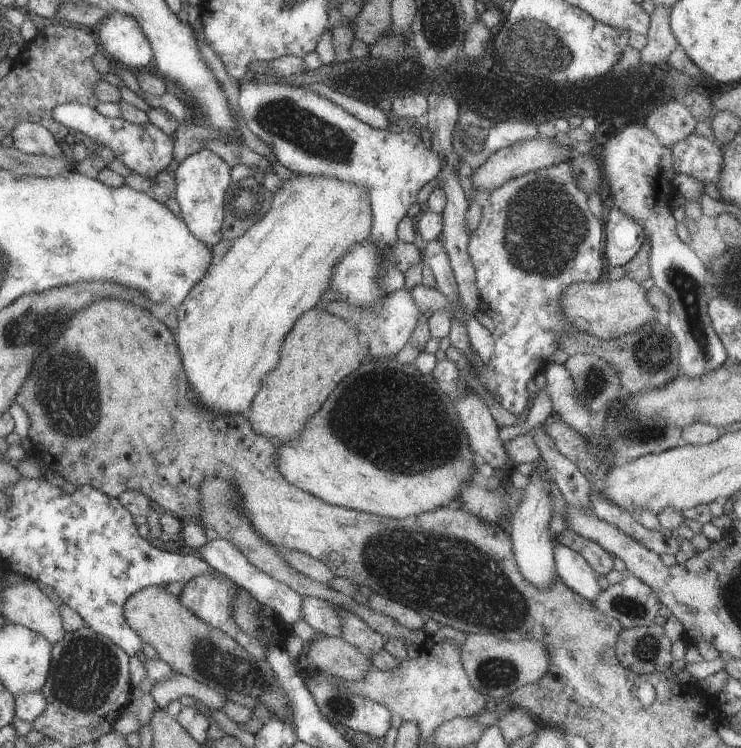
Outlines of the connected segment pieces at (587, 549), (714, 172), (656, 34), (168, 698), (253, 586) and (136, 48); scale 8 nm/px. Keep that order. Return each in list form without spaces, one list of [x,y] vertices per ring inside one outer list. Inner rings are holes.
[[[569,529],[554,537],[556,543],[561,543],[568,546],[571,550],[578,552],[590,564],[590,567],[597,576],[606,577],[613,570],[615,558],[605,549],[602,549],[600,544],[583,538]]]
[[[692,132],[671,148],[674,155],[673,163],[678,173],[692,175],[702,184],[711,182],[719,185],[723,156],[718,142],[711,142]]]
[[[658,6],[649,14],[651,25],[647,34],[647,45],[640,51],[643,64],[666,61],[672,51],[679,48],[679,42],[671,29],[672,6]]]
[[[177,673],[169,679],[156,681],[150,690],[150,695],[160,709],[166,709],[171,702],[178,701],[181,696],[190,696],[201,701],[206,707],[213,710],[222,710],[228,698],[220,695],[216,690]]]
[[[218,538],[210,540],[205,546],[198,550],[201,558],[218,573],[226,576],[232,583],[245,589],[255,600],[264,607],[271,610],[281,618],[284,623],[294,623],[301,619],[301,598],[294,590],[286,584],[276,581],[272,576],[260,571],[256,566],[250,564],[246,556],[234,544],[228,540]]]
[[[111,10],[96,37],[101,51],[124,69],[134,73],[148,69],[153,57],[152,46],[132,16]]]

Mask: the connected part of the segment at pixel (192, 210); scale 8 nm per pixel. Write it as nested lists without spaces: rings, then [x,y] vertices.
[[[196,146],[192,151],[190,156],[178,164],[178,169],[174,172],[175,198],[182,210],[181,218],[192,232],[192,236],[214,247],[222,240],[227,188],[232,182],[231,168],[220,156],[210,150]]]

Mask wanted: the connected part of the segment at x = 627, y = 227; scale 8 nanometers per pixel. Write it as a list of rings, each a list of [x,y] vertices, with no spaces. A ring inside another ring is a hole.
[[[612,207],[606,223],[606,266],[623,267],[636,256],[645,244],[645,231],[627,214]]]

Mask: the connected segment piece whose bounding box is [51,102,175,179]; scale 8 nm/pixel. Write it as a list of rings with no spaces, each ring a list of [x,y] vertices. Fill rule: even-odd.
[[[76,102],[57,105],[52,108],[52,118],[65,126],[68,130],[71,128],[77,132],[78,136],[86,136],[98,144],[104,144],[104,147],[110,148],[124,166],[127,166],[132,173],[146,176],[154,179],[160,172],[166,171],[174,161],[173,152],[174,136],[164,134],[154,124],[144,124],[144,126],[131,124],[126,120],[119,118],[106,118],[102,116],[94,107],[80,105]]]

